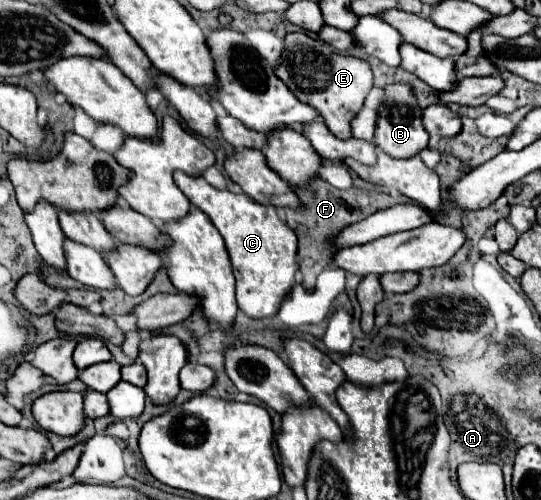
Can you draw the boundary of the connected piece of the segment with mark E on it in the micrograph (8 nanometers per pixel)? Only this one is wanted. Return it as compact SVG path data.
M291 32L285 36L283 60L277 66L275 74L301 102L321 112L327 128L339 140L351 138L351 120L363 108L365 96L373 88L373 74L365 60L335 54L331 46L325 46L321 40L311 38L309 32Z

